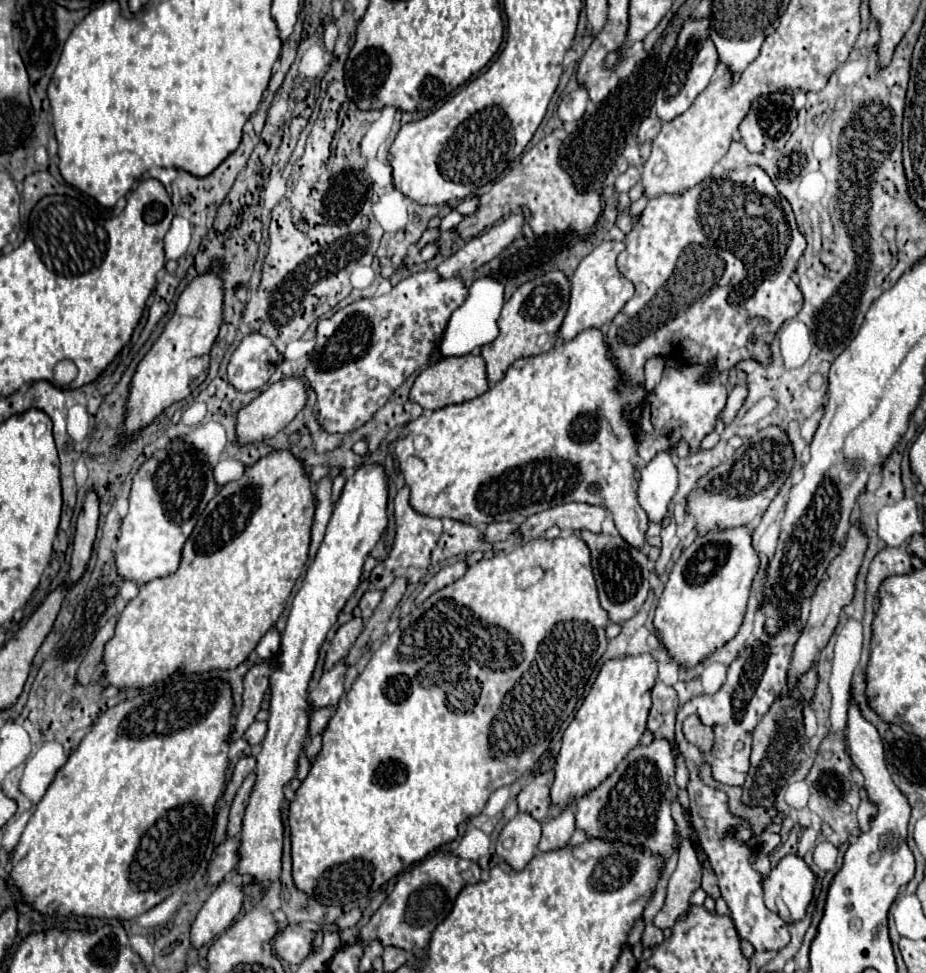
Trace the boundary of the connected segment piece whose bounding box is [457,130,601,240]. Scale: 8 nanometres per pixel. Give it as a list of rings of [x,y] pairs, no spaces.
[[[565,130],[551,132],[545,140],[541,140],[537,146],[527,150],[521,156],[521,172],[509,172],[505,178],[497,180],[493,188],[481,196],[481,206],[475,214],[467,216],[459,226],[457,232],[461,238],[471,240],[487,226],[495,224],[503,216],[511,214],[517,208],[527,206],[531,210],[529,224],[537,236],[549,234],[549,232],[561,232],[561,230],[573,230],[575,234],[587,234],[599,212],[599,194],[597,192],[577,192],[573,186],[573,180],[560,164],[561,142],[565,140]]]

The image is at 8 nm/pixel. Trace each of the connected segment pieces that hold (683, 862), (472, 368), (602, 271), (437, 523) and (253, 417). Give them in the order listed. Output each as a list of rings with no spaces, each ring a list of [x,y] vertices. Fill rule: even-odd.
[[[683,838],[681,846],[679,846],[677,870],[669,878],[665,906],[653,920],[653,924],[657,928],[661,928],[661,930],[673,928],[677,918],[689,910],[689,906],[691,906],[689,896],[697,888],[701,888],[701,876],[703,876],[703,868],[697,858],[697,850],[689,838]]]
[[[467,354],[461,358],[443,358],[439,364],[425,368],[413,388],[411,388],[411,400],[421,404],[423,410],[439,410],[451,404],[461,404],[467,400],[473,400],[489,390],[489,380],[485,372],[485,360],[479,354]]]
[[[607,240],[601,242],[597,248],[593,248],[591,254],[587,254],[579,268],[575,270],[571,278],[571,302],[569,310],[565,314],[565,320],[559,328],[559,336],[563,340],[575,338],[579,332],[587,328],[601,328],[607,322],[611,322],[617,312],[625,306],[625,302],[633,296],[633,284],[617,272],[617,256],[625,250],[625,242],[619,240]]]
[[[403,486],[395,496],[395,526],[397,526],[397,532],[395,532],[395,542],[393,542],[389,558],[379,562],[371,572],[371,584],[377,586],[379,590],[387,588],[397,576],[405,576],[409,580],[409,584],[423,582],[423,578],[427,576],[427,568],[429,568],[429,554],[435,548],[435,544],[443,532],[441,518],[431,518],[431,516],[419,514],[411,506],[407,486]]]
[[[285,376],[279,382],[273,382],[269,388],[265,388],[251,404],[239,410],[237,414],[237,438],[241,444],[245,442],[259,442],[263,438],[275,436],[279,430],[283,430],[305,406],[309,392],[309,382],[305,378],[297,376]]]

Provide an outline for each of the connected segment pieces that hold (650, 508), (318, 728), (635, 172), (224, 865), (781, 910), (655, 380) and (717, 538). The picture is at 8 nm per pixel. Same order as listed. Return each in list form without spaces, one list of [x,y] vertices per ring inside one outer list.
[[[667,452],[657,454],[643,470],[639,480],[639,504],[651,524],[661,524],[669,514],[671,498],[677,492],[677,468]]]
[[[324,707],[312,711],[309,724],[309,737],[322,734],[325,730],[329,718],[335,712],[333,707]]]
[[[629,166],[629,170],[623,172],[623,174],[617,178],[615,188],[617,188],[617,192],[629,192],[639,180],[641,180],[641,170]]]
[[[227,838],[219,848],[209,868],[209,884],[217,886],[237,866],[237,838]]]
[[[787,854],[779,860],[779,864],[771,870],[769,880],[763,884],[765,890],[765,906],[779,914],[779,918],[787,924],[803,920],[807,914],[807,906],[813,900],[813,892],[817,886],[817,874],[799,854]]]
[[[653,356],[647,360],[647,364],[645,364],[645,388],[647,388],[647,392],[651,392],[659,384],[663,368],[665,368],[663,356]]]
[[[749,526],[707,532],[677,558],[653,620],[663,646],[675,662],[695,666],[739,632],[749,588],[759,570],[759,554],[753,548],[751,534]]]

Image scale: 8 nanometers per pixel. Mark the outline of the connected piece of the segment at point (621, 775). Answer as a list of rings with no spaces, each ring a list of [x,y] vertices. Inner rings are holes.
[[[655,738],[649,746],[637,744],[607,780],[577,798],[575,822],[587,836],[635,842],[669,858],[675,848],[675,822],[671,818],[671,802],[675,798],[677,784],[671,744]]]

